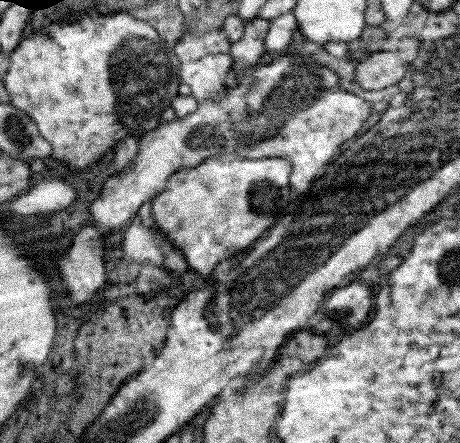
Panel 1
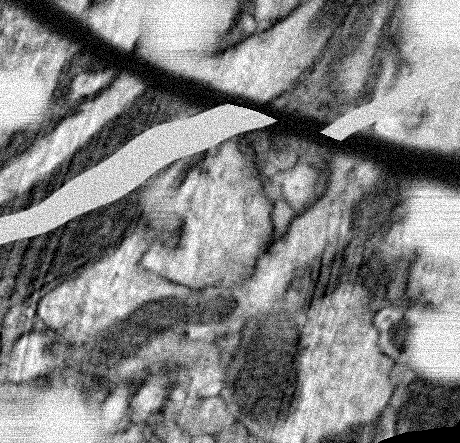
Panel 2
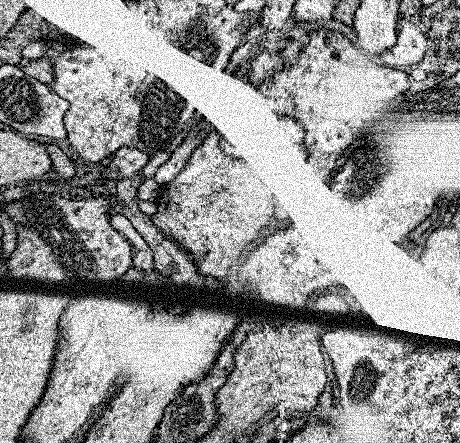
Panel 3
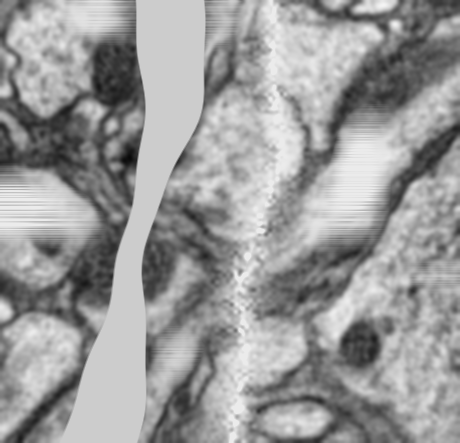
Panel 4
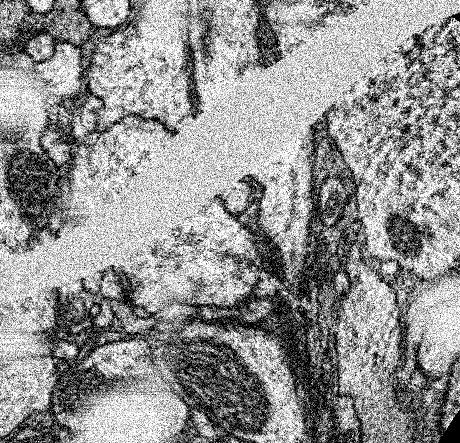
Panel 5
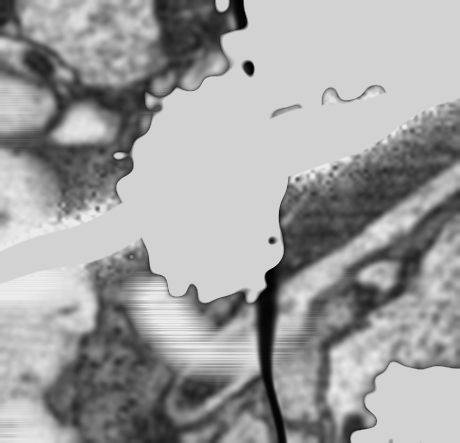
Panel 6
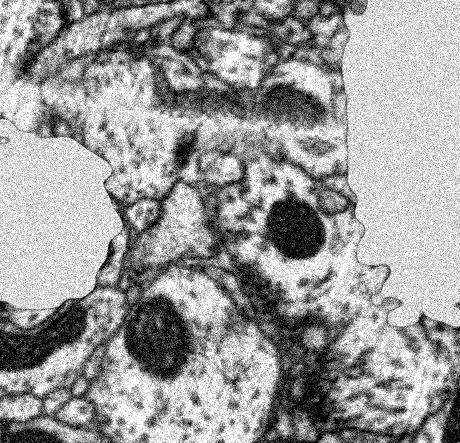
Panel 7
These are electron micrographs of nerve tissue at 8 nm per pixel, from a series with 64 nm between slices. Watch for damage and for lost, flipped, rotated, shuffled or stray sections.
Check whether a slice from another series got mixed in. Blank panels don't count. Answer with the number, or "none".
7

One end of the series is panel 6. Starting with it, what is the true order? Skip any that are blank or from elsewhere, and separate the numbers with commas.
6, 1, 2, 3, 4, 5

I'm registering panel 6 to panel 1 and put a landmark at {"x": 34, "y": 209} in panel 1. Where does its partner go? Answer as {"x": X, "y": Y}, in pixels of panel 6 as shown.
{"x": 69, "y": 141}

